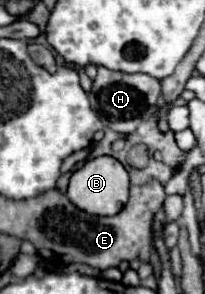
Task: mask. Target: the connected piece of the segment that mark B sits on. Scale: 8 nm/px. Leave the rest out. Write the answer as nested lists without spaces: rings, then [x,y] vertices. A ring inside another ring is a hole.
[[[115,157],[89,159],[81,169],[71,175],[67,197],[91,215],[117,215],[129,199],[129,173]]]

